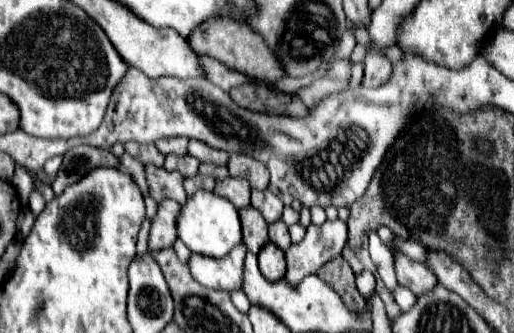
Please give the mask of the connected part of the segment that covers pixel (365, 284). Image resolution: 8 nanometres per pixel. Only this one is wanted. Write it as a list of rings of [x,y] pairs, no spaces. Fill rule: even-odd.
[[[363,271],[357,275],[357,289],[363,297],[369,297],[373,291],[375,291],[375,277],[371,271]]]

